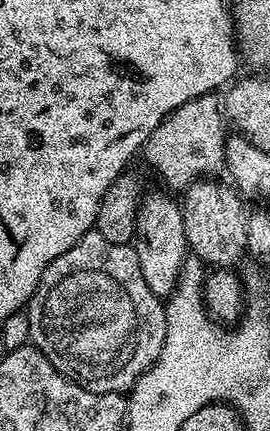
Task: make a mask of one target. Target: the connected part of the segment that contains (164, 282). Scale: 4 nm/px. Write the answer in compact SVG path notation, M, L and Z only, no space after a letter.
M158 190L151 191L148 195L146 192L139 200L139 208L135 214L133 246L141 265L141 277L145 277L145 285L149 285L155 295L169 297L175 292L183 263L189 258L189 248L182 206L176 200L174 203L166 190Z

